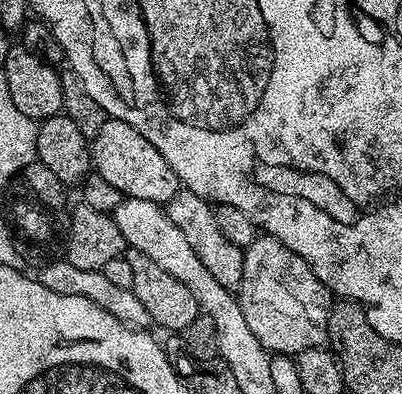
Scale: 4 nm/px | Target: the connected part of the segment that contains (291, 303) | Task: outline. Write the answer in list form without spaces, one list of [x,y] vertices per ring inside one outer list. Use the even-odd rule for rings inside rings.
[[[260,234],[243,252],[243,276],[237,298],[245,322],[265,351],[276,355],[299,355],[305,349],[324,346],[327,318],[333,296],[293,249],[281,245],[273,236]]]

